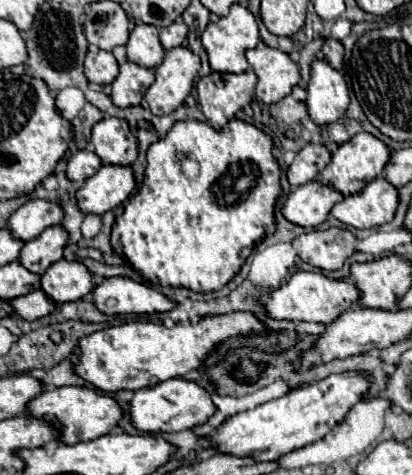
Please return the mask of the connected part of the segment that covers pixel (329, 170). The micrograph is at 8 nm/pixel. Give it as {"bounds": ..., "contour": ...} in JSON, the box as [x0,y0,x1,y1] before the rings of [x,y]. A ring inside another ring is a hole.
{"bounds":[320,132,390,196],"contour":[[[360,132],[358,136],[342,144],[332,154],[332,160],[328,162],[328,166],[320,170],[320,182],[334,188],[336,192],[342,192],[344,196],[352,196],[382,172],[388,158],[390,158],[390,148],[384,142],[380,142],[376,136],[370,136],[368,132]]]}

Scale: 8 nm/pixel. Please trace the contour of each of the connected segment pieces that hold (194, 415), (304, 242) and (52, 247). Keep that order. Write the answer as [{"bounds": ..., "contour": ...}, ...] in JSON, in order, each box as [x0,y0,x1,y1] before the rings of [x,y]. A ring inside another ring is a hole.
[{"bounds":[130,378,216,434],"contour":[[[170,378],[156,386],[148,386],[134,392],[134,398],[130,400],[130,422],[136,430],[144,434],[180,432],[204,424],[214,414],[214,410],[216,408],[210,400],[210,392],[202,384]]]},{"bounds":[292,228,356,270],"contour":[[[346,228],[312,230],[292,240],[294,250],[302,262],[320,270],[340,270],[344,260],[350,258],[356,238]]]},{"bounds":[18,226,66,274],"contour":[[[50,226],[38,238],[24,242],[18,262],[26,270],[42,274],[50,264],[62,260],[64,246],[66,246],[66,236],[62,236],[62,228]]]}]

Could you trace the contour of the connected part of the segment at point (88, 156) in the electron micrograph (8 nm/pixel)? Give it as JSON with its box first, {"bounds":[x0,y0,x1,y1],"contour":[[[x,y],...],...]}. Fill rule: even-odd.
{"bounds":[66,150,102,182],"contour":[[[80,150],[76,152],[66,166],[66,178],[72,182],[84,182],[86,178],[90,178],[98,168],[102,166],[102,162],[98,160],[98,156],[94,156],[94,152],[90,150]]]}

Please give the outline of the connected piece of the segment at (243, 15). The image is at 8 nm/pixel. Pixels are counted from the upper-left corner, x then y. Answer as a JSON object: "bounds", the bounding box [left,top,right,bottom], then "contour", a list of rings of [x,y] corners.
{"bounds":[202,4,260,74],"contour":[[[232,4],[230,14],[222,16],[216,24],[208,24],[206,32],[202,34],[202,46],[208,52],[210,66],[214,72],[224,72],[224,74],[242,74],[250,70],[250,64],[246,62],[246,50],[254,48],[260,42],[258,36],[258,24],[252,12],[242,6],[242,4]]]}

